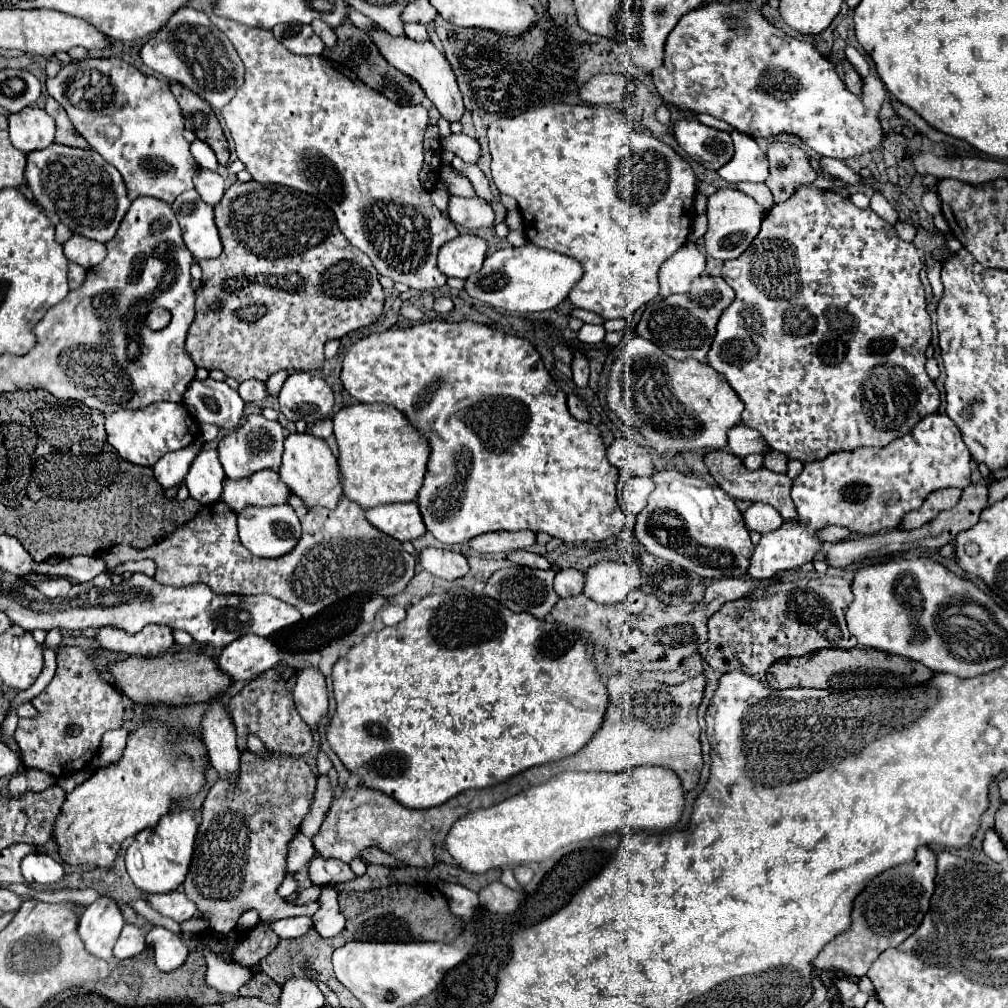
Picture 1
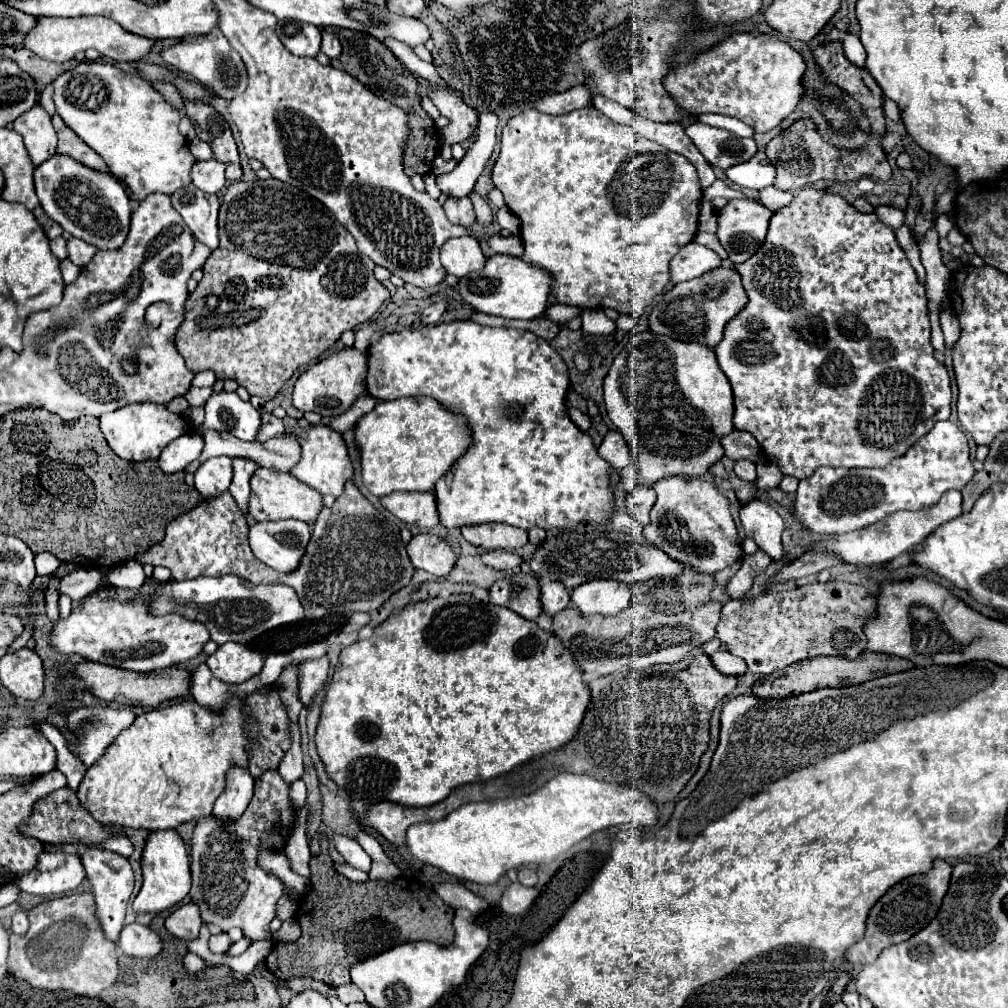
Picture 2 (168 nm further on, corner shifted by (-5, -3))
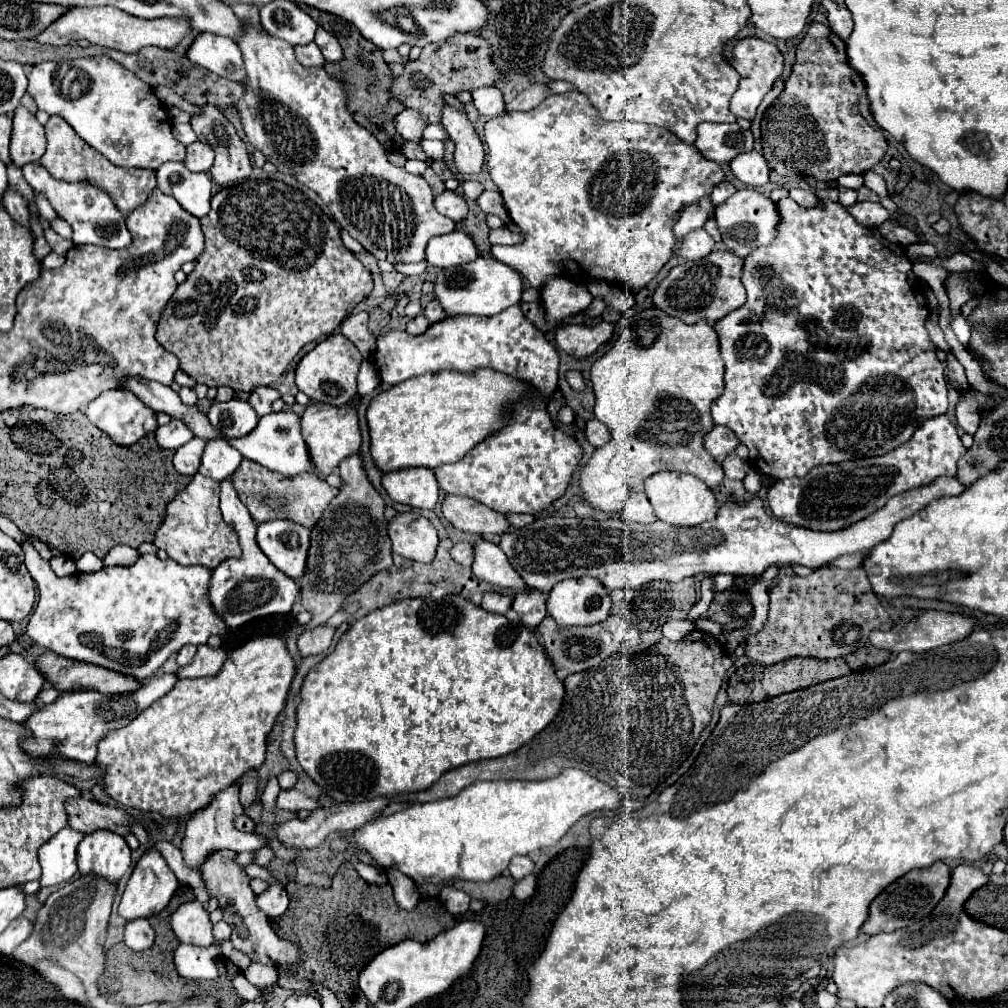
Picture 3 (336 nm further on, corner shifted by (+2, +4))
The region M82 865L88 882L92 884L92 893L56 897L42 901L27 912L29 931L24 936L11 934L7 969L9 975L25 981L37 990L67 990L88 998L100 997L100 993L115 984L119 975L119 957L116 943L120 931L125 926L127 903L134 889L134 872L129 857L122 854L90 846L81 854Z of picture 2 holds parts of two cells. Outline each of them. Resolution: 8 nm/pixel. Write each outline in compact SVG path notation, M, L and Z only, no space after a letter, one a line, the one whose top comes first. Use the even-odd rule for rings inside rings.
M90 846L81 854L82 865L88 882L92 884L92 895L96 902L96 917L101 922L104 935L112 943L119 939L120 931L125 926L127 903L134 889L134 872L129 857L122 854Z
M76 892L56 897L54 900L42 901L27 912L29 931L24 936L11 934L7 969L9 975L25 981L37 990L67 990L88 998L100 997L100 993L115 984L119 975L119 957L116 943L104 935L101 922L96 917L94 895Z

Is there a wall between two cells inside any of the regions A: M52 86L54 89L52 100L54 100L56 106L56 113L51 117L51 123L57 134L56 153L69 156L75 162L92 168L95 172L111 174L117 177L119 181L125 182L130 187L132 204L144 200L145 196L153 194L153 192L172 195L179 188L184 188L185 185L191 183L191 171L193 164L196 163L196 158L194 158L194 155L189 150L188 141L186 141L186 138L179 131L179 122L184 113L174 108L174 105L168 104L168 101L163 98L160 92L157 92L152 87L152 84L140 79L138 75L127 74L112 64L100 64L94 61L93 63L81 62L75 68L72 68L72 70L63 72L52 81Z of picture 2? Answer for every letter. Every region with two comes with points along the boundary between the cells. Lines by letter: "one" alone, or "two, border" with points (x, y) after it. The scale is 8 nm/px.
A: two, border (56, 112), (103, 160), (111, 173)

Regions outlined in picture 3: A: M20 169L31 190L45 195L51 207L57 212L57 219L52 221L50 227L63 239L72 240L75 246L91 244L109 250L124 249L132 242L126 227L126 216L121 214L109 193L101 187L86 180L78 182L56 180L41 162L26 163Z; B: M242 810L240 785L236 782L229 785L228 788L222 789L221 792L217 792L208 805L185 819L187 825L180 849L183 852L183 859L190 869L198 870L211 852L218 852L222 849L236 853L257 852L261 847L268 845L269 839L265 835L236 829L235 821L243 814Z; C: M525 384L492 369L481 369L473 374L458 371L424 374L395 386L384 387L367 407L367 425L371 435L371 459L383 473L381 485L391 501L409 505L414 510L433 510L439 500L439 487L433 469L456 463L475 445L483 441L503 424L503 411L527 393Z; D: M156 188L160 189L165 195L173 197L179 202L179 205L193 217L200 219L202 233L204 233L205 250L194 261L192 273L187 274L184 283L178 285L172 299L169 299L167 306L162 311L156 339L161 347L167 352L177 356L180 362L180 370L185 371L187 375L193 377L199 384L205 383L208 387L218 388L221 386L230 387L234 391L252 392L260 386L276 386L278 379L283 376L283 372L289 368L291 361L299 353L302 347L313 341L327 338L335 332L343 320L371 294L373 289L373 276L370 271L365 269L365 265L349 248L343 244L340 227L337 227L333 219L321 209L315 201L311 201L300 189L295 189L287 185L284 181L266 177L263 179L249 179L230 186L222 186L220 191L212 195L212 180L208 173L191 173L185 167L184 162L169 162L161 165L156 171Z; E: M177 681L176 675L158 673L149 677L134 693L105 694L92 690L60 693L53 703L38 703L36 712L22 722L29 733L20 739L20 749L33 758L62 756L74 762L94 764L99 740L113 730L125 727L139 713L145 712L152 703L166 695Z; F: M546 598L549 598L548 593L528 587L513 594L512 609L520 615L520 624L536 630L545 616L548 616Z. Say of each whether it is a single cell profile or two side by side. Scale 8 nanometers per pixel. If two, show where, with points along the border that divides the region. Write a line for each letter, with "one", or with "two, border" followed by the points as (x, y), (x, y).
A: two, border (57, 218), (62, 218), (71, 228), (72, 239)
B: one
C: two, border (432, 470), (428, 467), (401, 468), (383, 474)
D: two, border (212, 195), (210, 208), (200, 220)
E: one
F: one

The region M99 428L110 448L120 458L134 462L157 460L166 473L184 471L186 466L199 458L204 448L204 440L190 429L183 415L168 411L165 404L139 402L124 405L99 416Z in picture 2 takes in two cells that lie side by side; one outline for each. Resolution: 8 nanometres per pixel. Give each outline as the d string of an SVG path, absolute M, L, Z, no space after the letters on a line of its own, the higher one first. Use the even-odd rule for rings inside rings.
M151 402L128 404L104 413L99 416L99 428L114 453L134 462L157 460L169 442L191 430L183 415L168 411L165 404Z
M192 429L169 442L157 461L161 470L166 473L184 471L186 466L199 458L203 448L204 440Z

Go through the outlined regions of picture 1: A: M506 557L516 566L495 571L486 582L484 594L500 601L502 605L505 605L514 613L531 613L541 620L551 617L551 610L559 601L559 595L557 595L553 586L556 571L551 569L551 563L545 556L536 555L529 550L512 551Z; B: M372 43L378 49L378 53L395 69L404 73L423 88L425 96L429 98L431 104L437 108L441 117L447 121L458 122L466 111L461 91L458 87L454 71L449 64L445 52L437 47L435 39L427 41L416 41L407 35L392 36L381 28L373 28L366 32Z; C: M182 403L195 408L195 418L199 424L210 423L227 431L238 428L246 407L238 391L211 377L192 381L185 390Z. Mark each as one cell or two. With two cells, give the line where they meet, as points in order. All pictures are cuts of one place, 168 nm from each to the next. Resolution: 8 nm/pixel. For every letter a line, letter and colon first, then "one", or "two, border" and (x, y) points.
A: two, border (516, 565), (533, 567), (550, 569)
B: one
C: one

